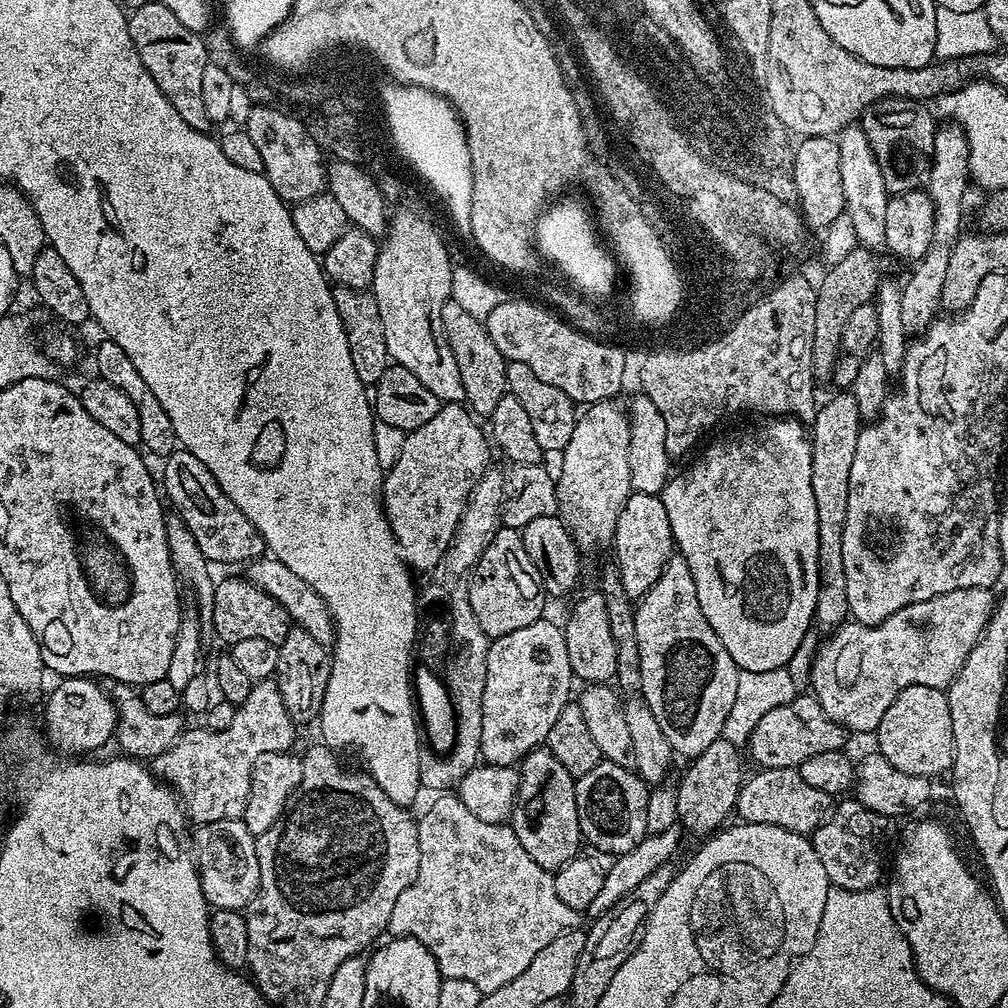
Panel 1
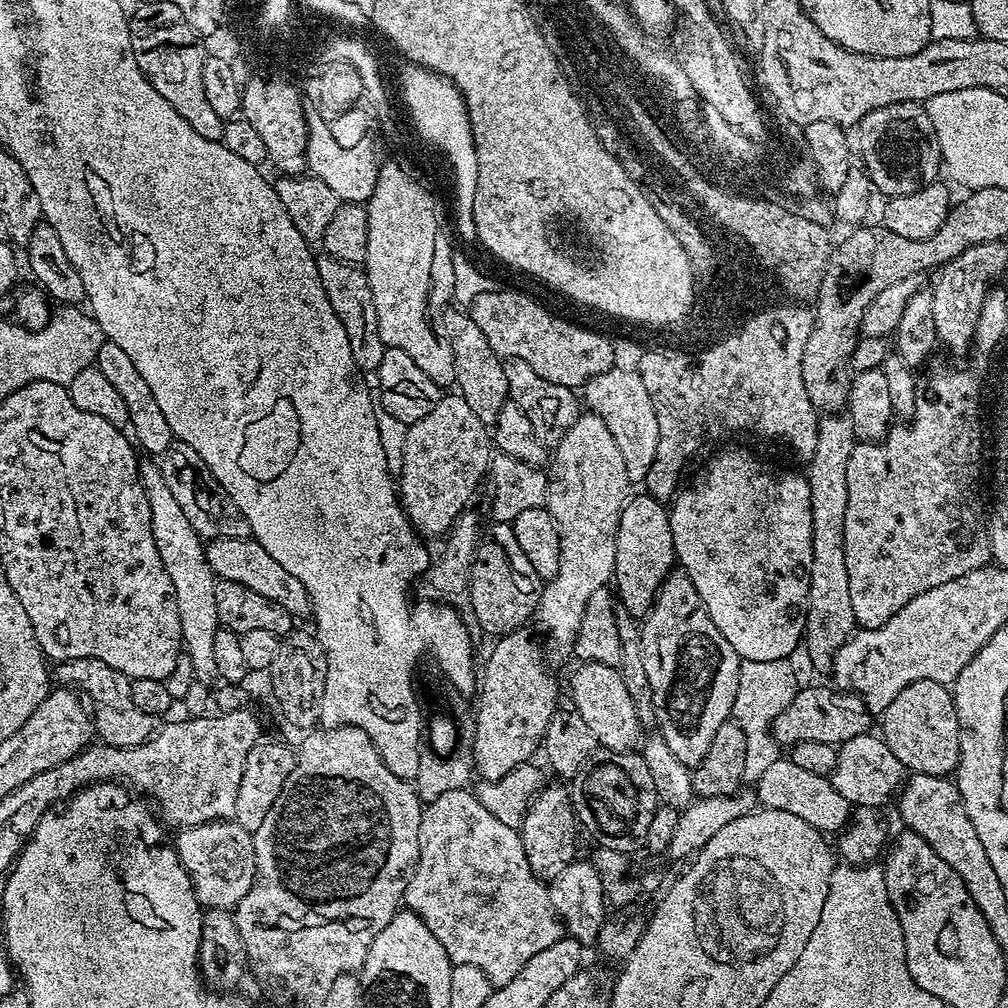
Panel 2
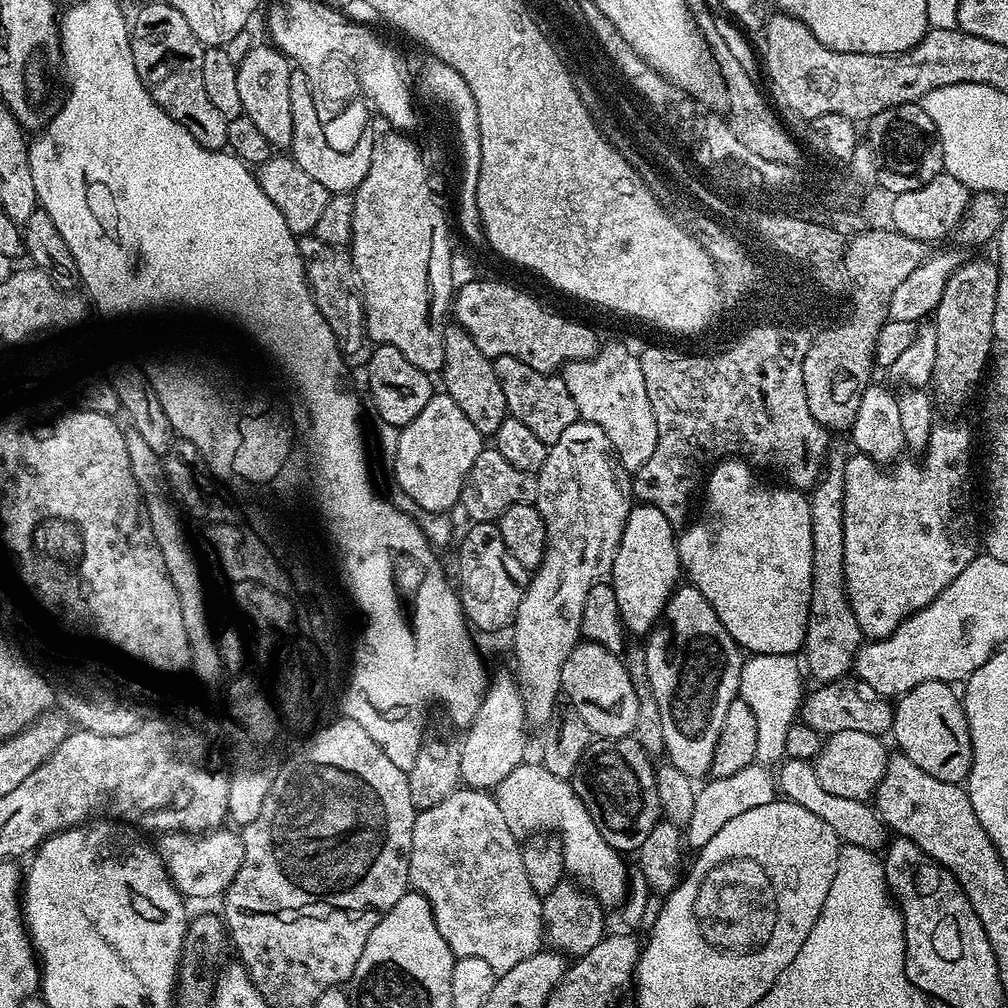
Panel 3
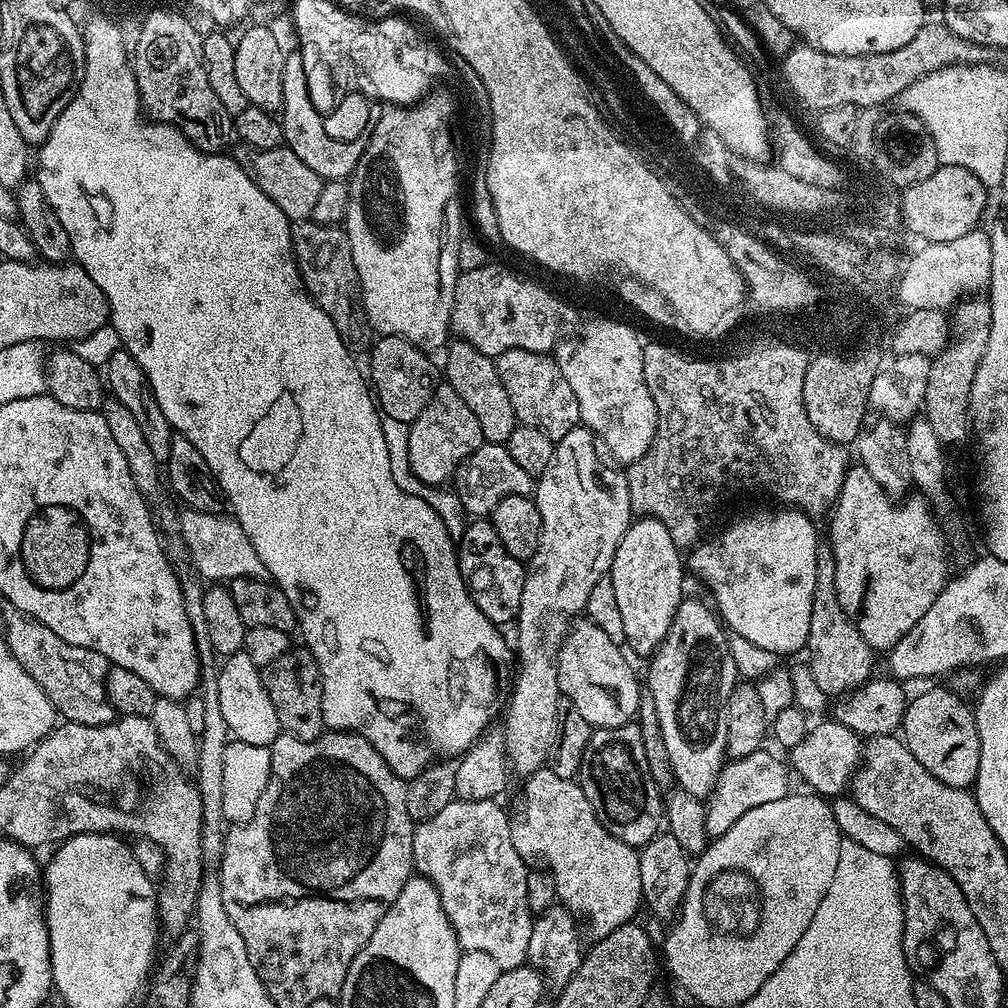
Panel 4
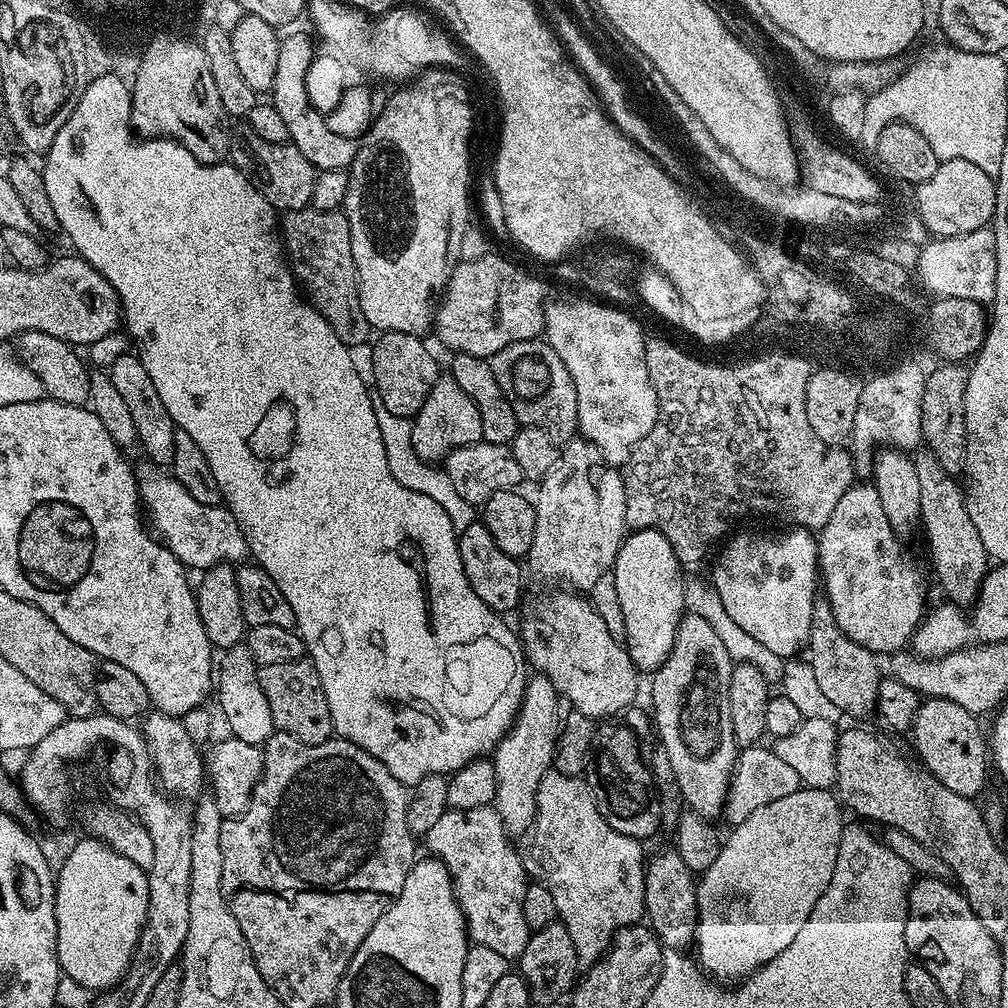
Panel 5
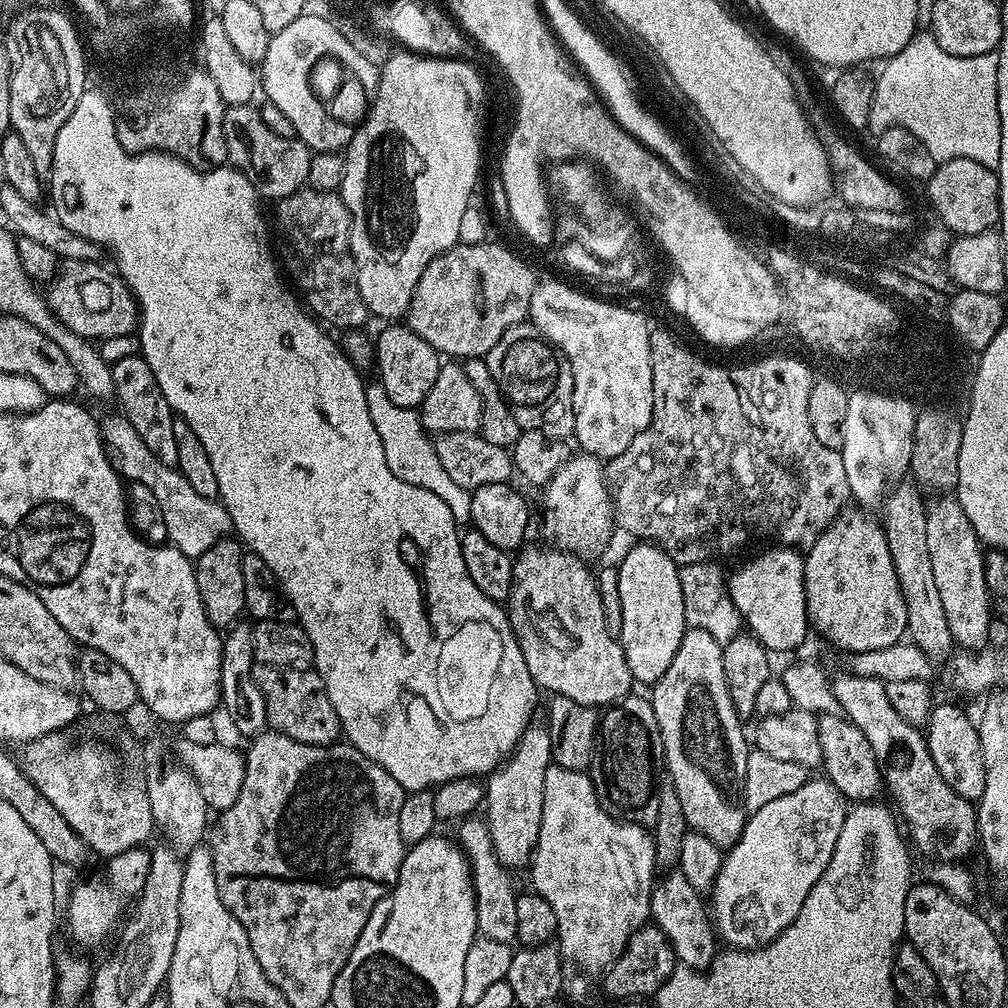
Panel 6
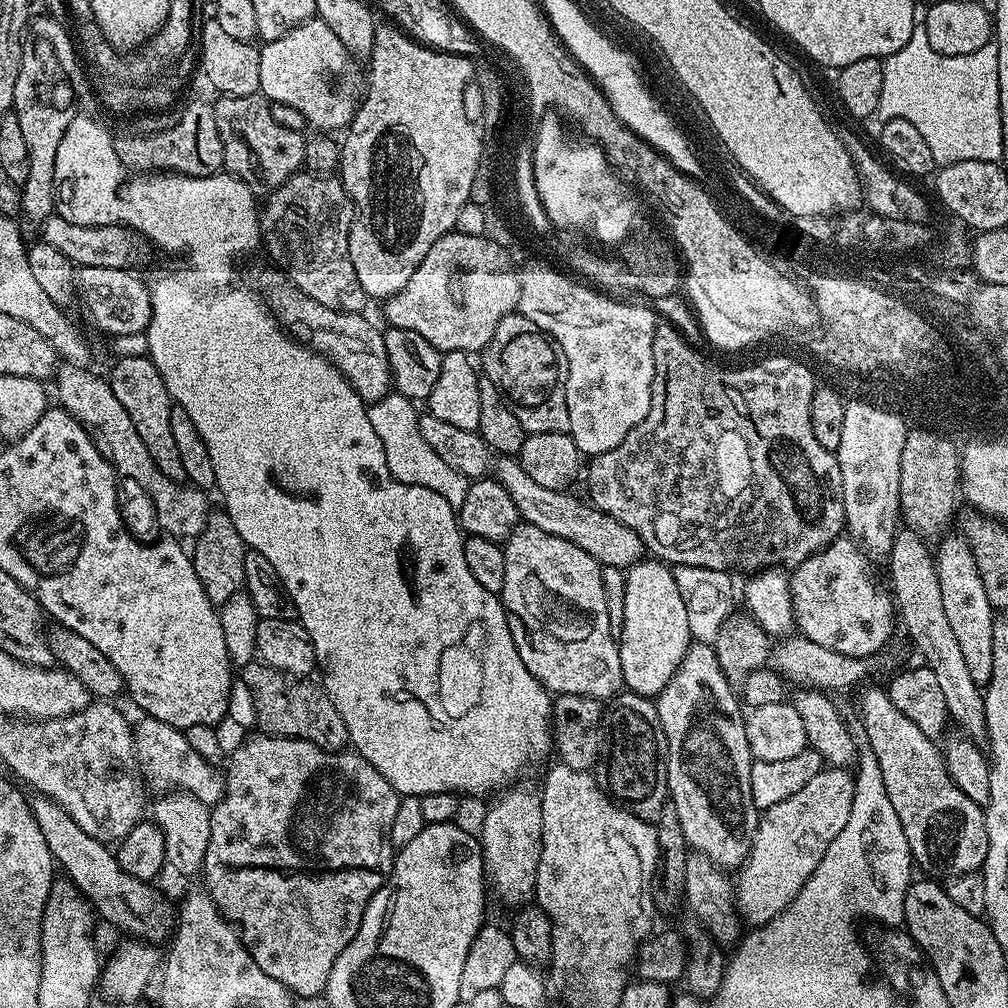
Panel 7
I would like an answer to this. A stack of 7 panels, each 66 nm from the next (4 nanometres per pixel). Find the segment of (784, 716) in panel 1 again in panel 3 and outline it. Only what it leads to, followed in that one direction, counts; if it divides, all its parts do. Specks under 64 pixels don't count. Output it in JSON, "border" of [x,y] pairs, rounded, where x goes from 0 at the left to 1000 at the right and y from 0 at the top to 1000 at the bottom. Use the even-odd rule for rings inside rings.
{"border":[[[851,673],[827,675],[824,679],[813,679],[806,688],[797,691],[796,714],[808,725],[824,728],[835,724],[855,724],[855,728],[876,731],[885,725],[887,698],[882,691],[871,688],[867,681]]]}

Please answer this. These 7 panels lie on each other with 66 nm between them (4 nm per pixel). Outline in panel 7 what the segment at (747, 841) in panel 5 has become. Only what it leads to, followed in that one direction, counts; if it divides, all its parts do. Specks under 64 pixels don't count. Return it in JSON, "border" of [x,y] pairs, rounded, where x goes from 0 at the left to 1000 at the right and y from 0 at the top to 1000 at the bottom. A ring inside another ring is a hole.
{"border":[[[818,761],[792,788],[764,800],[754,811],[742,849],[728,869],[728,896],[737,916],[757,919],[788,895],[799,875],[812,863],[815,847],[831,831],[847,796],[849,776],[844,765]]]}

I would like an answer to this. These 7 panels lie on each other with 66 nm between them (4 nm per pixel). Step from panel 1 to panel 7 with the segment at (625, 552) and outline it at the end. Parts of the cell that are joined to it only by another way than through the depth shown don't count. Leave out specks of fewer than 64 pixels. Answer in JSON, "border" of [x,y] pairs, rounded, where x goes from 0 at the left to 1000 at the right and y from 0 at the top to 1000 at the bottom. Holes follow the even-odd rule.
{"border":[[[640,554],[627,561],[621,567],[621,609],[617,617],[617,629],[613,632],[615,656],[617,657],[618,682],[634,690],[650,692],[669,673],[684,639],[688,638],[685,629],[685,617],[681,613],[681,597],[673,589],[673,580],[669,577],[667,563],[659,557]]]}

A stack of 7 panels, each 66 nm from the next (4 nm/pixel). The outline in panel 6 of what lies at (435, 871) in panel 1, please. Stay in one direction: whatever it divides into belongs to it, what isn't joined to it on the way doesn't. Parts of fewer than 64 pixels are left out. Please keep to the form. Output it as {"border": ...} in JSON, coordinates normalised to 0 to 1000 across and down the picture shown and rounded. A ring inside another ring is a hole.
{"border":[[[461,812],[455,814],[456,831],[454,838],[464,851],[468,863],[468,878],[472,884],[472,919],[475,928],[490,931],[490,935],[508,937],[514,923],[513,894],[514,881],[508,874],[509,866],[500,860],[490,843],[486,823],[479,813]]]}

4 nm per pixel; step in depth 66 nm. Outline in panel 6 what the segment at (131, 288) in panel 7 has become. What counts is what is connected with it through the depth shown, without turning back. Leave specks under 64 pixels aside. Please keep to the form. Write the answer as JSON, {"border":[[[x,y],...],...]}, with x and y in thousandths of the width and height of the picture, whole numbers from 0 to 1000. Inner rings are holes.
{"border":[[[65,258],[59,263],[58,269],[47,283],[46,297],[61,321],[65,322],[73,331],[82,337],[100,339],[115,337],[118,333],[127,333],[136,328],[139,319],[139,304],[125,280],[110,265],[102,266],[102,261],[94,258]]]}

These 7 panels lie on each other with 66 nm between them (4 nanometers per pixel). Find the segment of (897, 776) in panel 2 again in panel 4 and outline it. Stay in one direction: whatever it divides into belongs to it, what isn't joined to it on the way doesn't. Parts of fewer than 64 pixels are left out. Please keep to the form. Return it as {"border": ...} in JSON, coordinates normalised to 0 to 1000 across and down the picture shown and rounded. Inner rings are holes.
{"border":[[[817,712],[814,718],[807,717],[804,724],[800,728],[800,732],[796,732],[796,736],[792,736],[792,740],[784,743],[784,762],[787,767],[790,766],[803,778],[805,785],[809,789],[816,792],[829,792],[834,789],[833,786],[842,781],[843,775],[849,769],[849,763],[855,757],[855,734],[849,727],[844,726],[839,720],[835,720],[830,714]]]}

